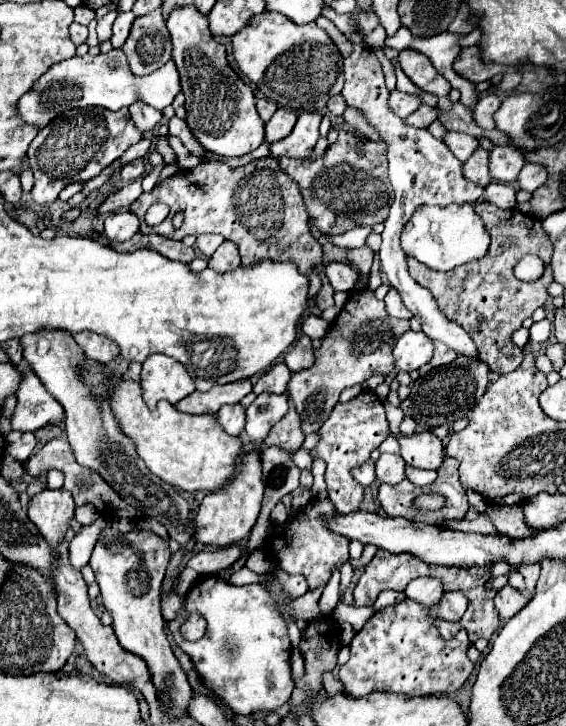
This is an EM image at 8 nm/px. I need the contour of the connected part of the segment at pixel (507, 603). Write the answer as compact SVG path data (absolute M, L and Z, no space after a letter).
M505 585L503 589L497 591L497 597L495 597L495 607L497 607L497 613L499 613L499 619L501 621L509 621L513 615L517 615L525 605L529 603L527 595L523 595L521 591L513 589L511 585Z

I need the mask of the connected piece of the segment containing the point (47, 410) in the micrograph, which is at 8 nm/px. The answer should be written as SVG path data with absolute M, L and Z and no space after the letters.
M21 367L21 383L17 389L17 407L11 415L11 427L17 431L37 431L45 425L61 425L65 419L63 407L33 375L33 369Z

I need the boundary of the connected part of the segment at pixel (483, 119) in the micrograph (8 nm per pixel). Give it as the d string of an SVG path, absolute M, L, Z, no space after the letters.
M487 93L485 97L481 97L473 109L473 119L475 123L485 129L485 131L491 131L495 129L495 121L493 121L493 113L499 109L501 105L501 99L495 95L495 93Z

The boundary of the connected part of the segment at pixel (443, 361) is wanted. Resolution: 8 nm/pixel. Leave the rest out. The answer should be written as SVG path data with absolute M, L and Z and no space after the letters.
M433 343L433 345L435 345L435 353L433 353L433 359L431 359L433 367L447 365L447 363L453 361L453 357L457 357L457 353L453 353L453 349L449 349L445 343Z

